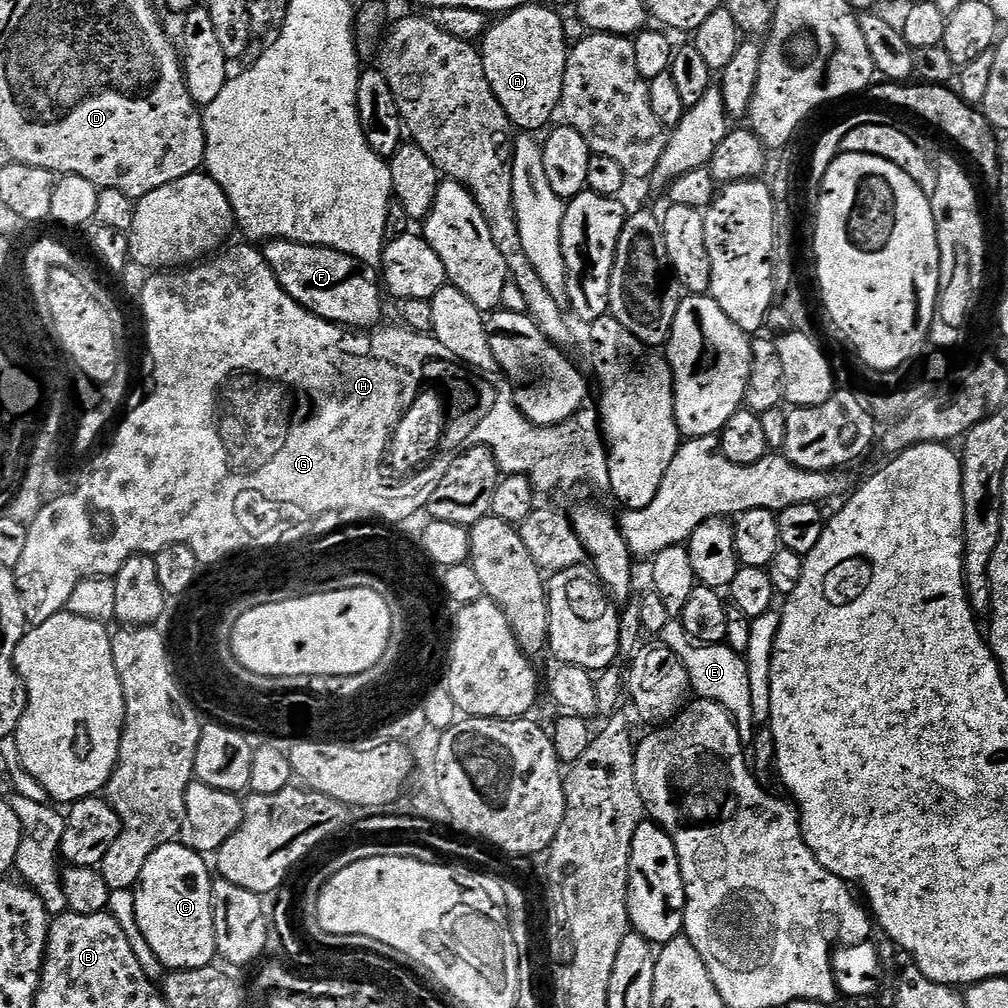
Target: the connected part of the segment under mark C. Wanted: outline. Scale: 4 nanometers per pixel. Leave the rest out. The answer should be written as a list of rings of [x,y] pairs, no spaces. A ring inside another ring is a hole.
[[[169,842],[154,850],[140,870],[134,885],[136,897],[132,900],[132,912],[136,915],[136,928],[144,944],[165,964],[165,969],[206,968],[216,956],[216,931],[212,928],[212,894],[205,857],[182,842]]]

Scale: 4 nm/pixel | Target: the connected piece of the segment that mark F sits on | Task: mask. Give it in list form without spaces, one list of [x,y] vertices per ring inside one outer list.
[[[269,240],[263,245],[263,263],[267,264],[272,277],[280,283],[284,293],[298,302],[310,314],[320,319],[341,325],[351,330],[372,330],[382,320],[382,292],[375,288],[362,273],[359,272],[357,261],[351,256],[342,254],[333,248],[319,248],[313,244],[295,244],[289,240]]]

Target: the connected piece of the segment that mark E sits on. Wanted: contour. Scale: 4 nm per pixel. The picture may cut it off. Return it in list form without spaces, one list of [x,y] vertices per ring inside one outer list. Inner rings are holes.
[[[672,618],[672,621],[665,626],[662,644],[684,663],[693,693],[701,699],[713,701],[726,709],[728,715],[736,722],[736,732],[739,734],[741,743],[746,746],[751,744],[754,735],[754,721],[751,714],[750,684],[747,680],[745,661],[739,655],[736,657],[723,643],[698,644],[691,640],[684,633],[684,627],[680,624],[679,619],[676,618]]]

